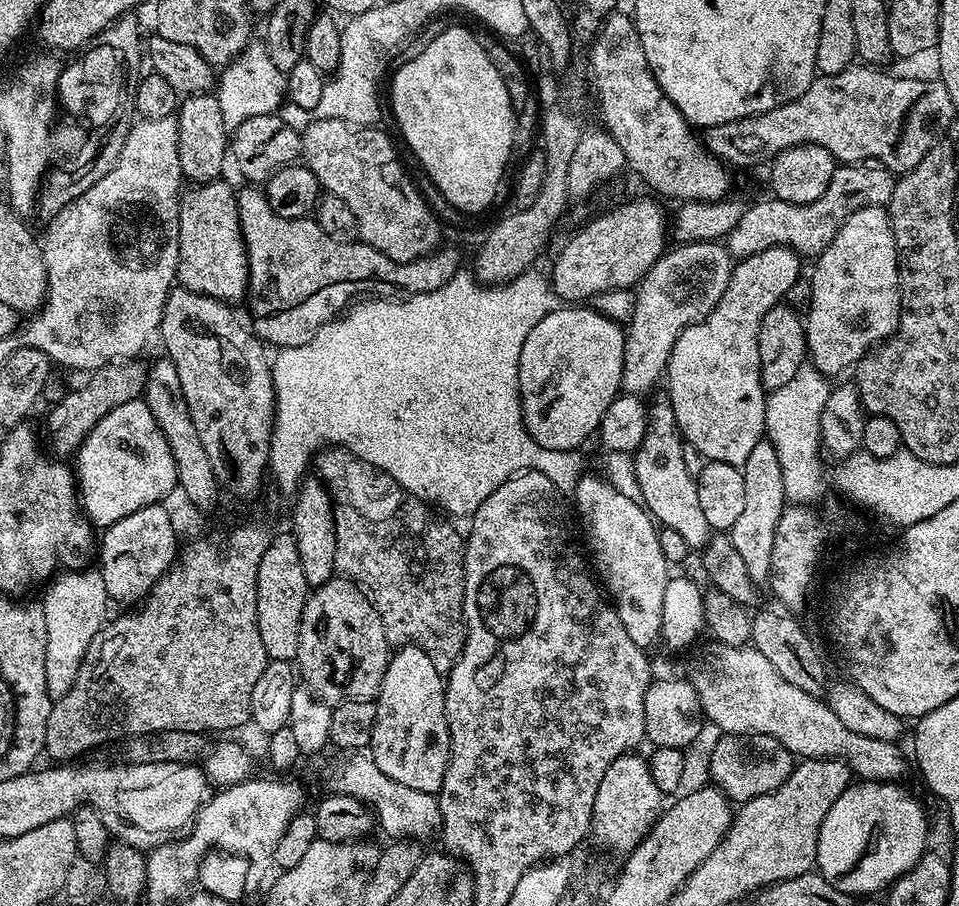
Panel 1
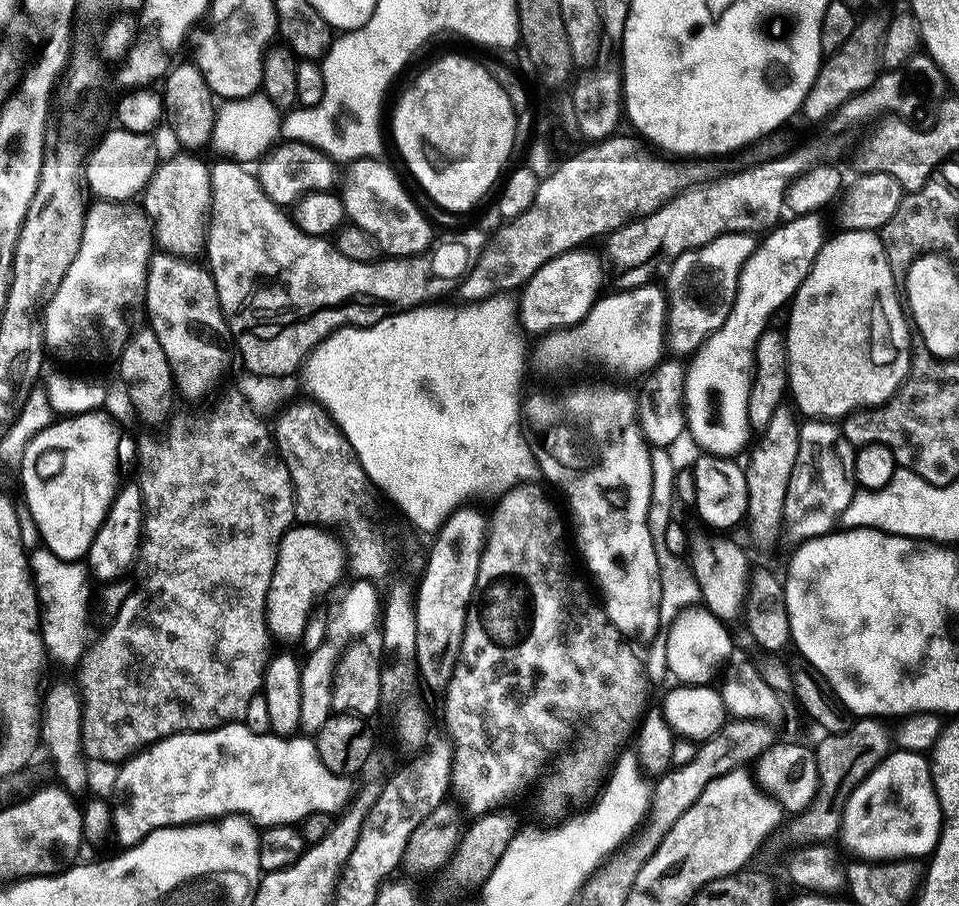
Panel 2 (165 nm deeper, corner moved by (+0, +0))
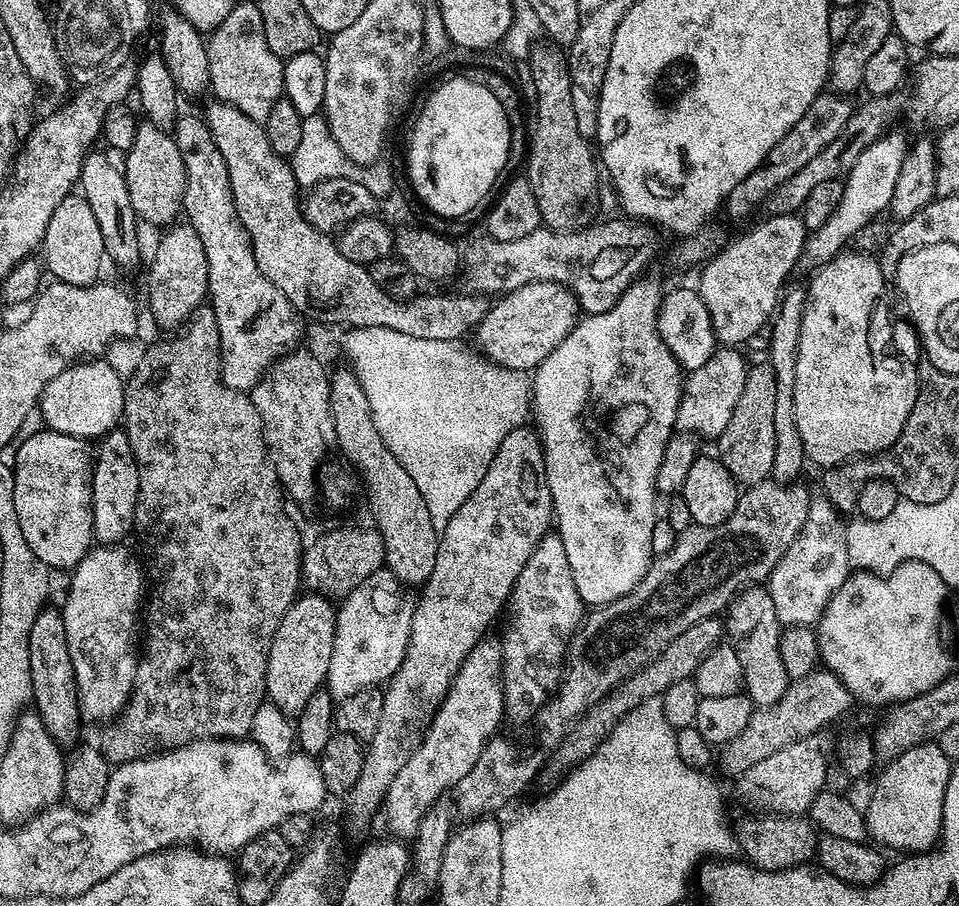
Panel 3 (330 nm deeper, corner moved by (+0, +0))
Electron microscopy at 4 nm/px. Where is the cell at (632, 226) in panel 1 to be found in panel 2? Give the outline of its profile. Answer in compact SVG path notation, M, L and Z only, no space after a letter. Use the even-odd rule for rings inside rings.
M587 247L573 248L572 251L546 262L528 279L518 296L518 315L525 333L543 334L558 328L571 328L579 320L584 320L593 304L601 295L604 284L604 268L600 265L600 256L596 252L587 252Z

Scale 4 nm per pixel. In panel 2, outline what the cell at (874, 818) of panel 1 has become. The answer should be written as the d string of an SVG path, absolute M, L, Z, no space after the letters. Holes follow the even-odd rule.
M899 750L889 751L887 758L875 768L865 780L854 790L854 794L850 794L850 798L844 807L844 817L840 823L838 840L844 843L844 848L848 852L853 852L853 857L859 858L864 862L887 862L890 860L902 860L905 858L924 858L933 852L936 843L940 837L940 825L942 817L940 815L940 803L936 797L936 787L932 784L932 769L930 760L925 753L922 752L902 752Z

